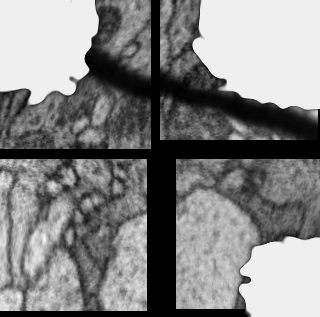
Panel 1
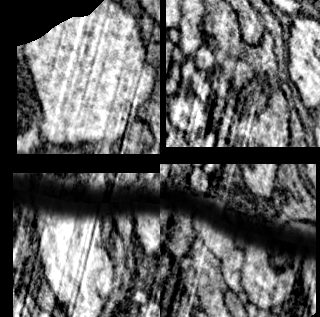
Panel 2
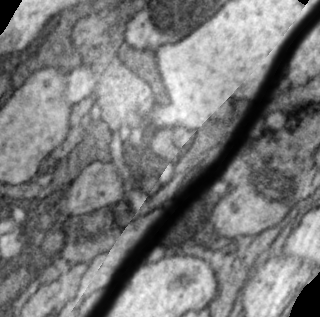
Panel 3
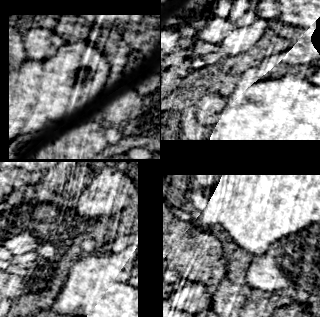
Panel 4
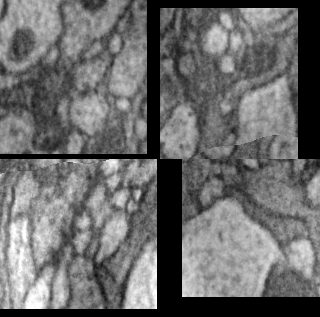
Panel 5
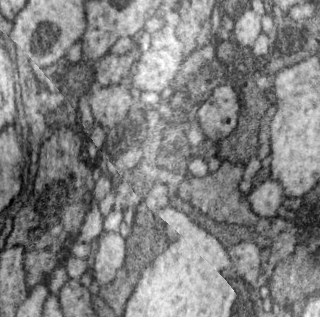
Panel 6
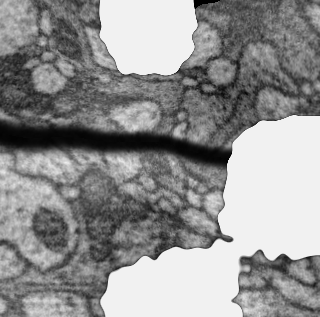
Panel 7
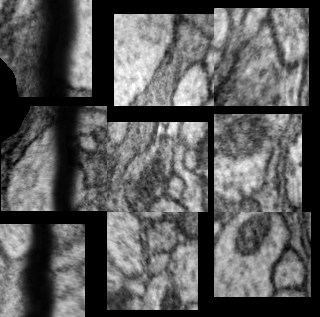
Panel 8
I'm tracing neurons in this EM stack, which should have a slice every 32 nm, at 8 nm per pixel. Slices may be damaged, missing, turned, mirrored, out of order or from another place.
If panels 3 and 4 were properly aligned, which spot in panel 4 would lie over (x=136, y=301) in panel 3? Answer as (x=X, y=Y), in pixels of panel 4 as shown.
(x=43, y=109)

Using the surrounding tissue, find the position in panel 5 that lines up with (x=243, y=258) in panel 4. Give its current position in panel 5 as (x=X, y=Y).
(x=283, y=236)

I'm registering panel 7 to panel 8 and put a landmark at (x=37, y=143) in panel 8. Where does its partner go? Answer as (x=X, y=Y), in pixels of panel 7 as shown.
(x=207, y=28)

